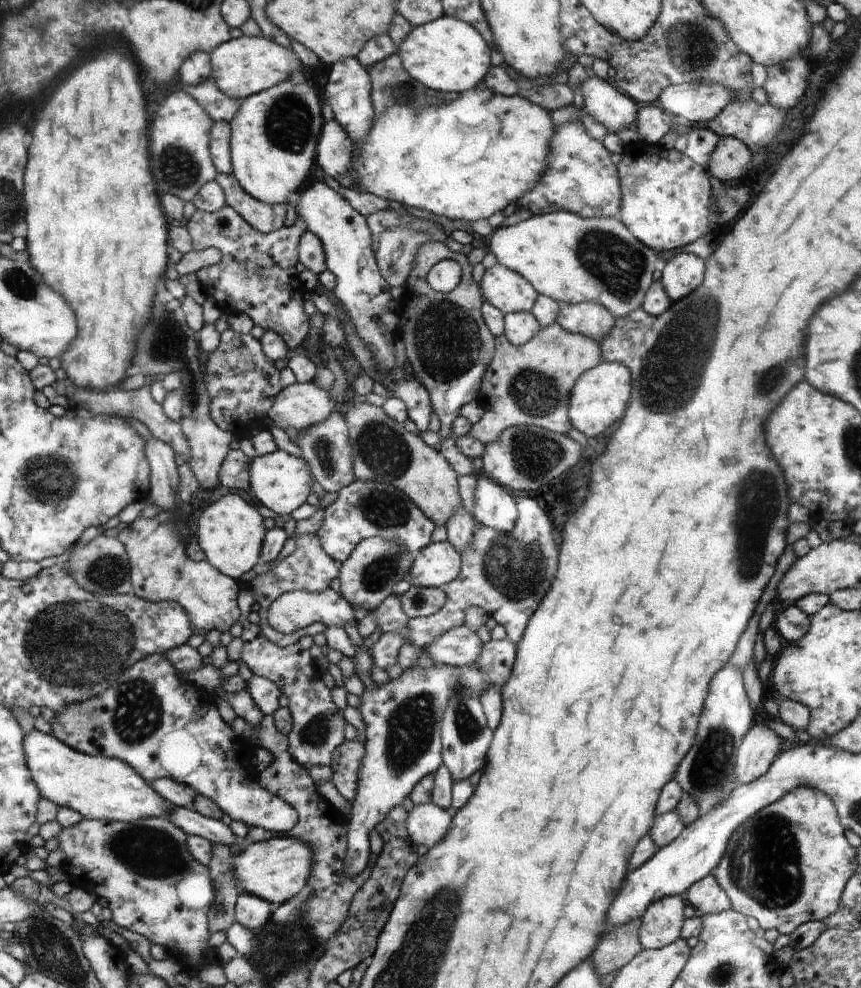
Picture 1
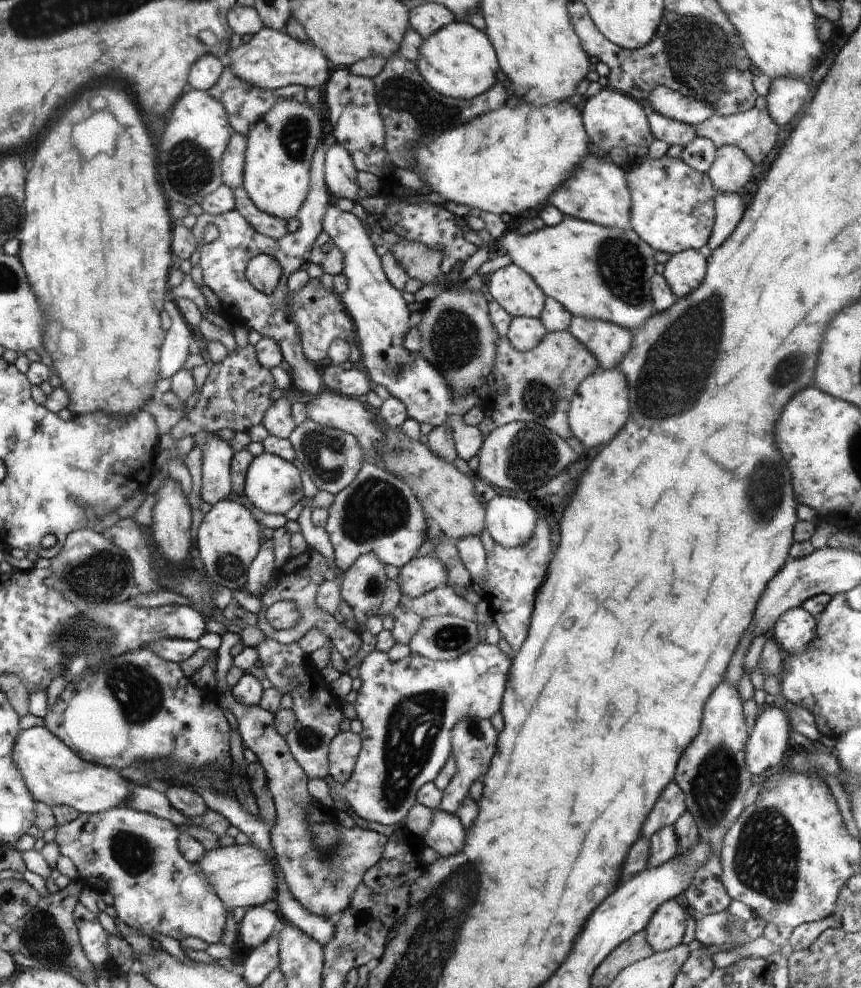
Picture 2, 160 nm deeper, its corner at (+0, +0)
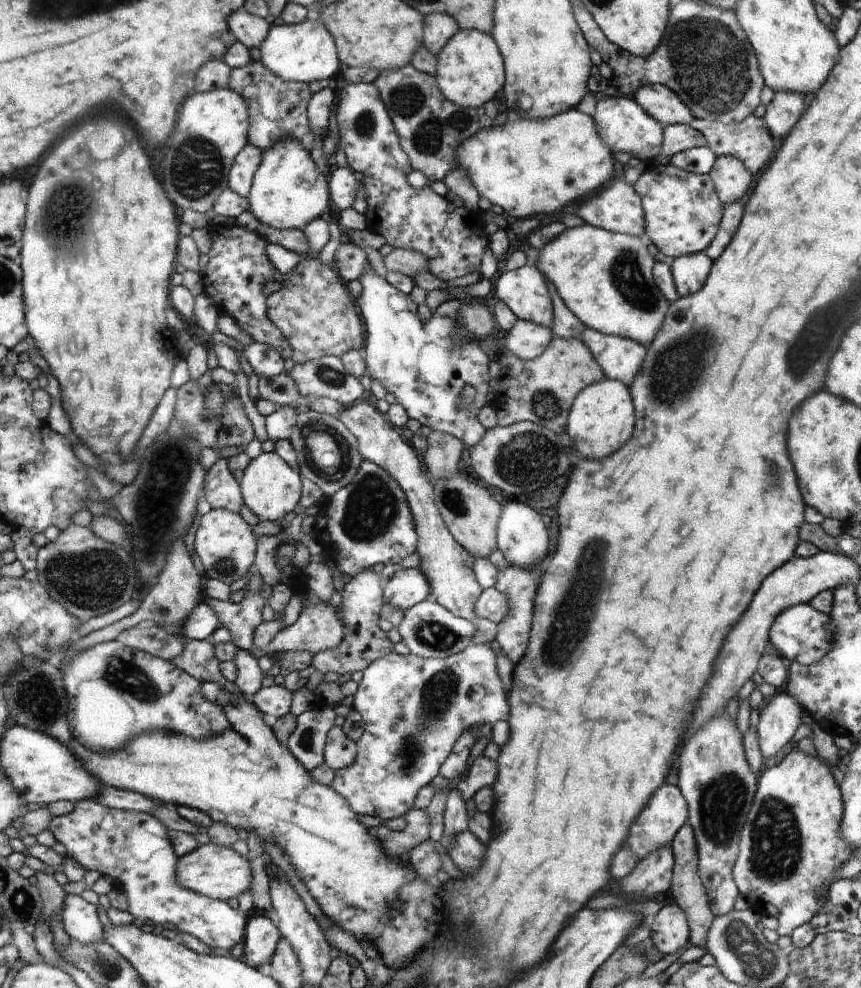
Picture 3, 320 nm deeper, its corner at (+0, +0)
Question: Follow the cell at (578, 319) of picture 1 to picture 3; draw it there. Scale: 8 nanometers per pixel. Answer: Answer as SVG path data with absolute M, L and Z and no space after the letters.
M585 328L582 340L597 363L605 369L606 378L622 381L628 388L634 382L647 353L645 345L618 335L607 335Z

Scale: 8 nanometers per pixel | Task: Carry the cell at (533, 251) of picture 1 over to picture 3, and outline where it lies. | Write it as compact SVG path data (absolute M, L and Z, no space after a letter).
M592 224L566 229L540 250L536 268L546 280L556 287L564 304L588 329L607 335L618 335L647 345L653 342L665 322L670 308L669 300L662 294L652 278L654 258L646 250L646 242L632 235L613 233Z

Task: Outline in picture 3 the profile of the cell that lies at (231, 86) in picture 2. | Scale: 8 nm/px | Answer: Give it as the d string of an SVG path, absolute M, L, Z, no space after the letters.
M260 61L248 63L246 66L231 69L227 88L243 96L249 106L248 142L267 151L280 139L294 139L300 141L307 150L315 146L315 136L307 117L308 106L313 94L309 84L287 81L276 76Z

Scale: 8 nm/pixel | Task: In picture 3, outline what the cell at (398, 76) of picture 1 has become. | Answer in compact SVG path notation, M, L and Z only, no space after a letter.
M408 64L397 71L380 71L373 82L390 112L397 129L400 146L408 155L411 168L422 172L429 184L459 168L457 153L465 142L481 129L489 128L499 111L496 104L486 103L478 108L454 104L441 91L437 77Z

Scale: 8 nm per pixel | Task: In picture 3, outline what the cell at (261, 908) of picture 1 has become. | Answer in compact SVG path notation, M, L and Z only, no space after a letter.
M253 911L243 940L243 960L257 969L264 964L270 964L281 937L279 928L274 926L265 914Z

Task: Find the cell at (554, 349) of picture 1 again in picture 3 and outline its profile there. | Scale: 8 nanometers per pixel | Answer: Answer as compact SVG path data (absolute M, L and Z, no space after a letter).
M498 331L499 348L496 361L498 390L494 397L494 410L498 426L509 427L514 423L530 421L554 432L566 430L567 418L576 395L589 384L604 378L597 359L590 348L580 339L565 339L553 335L549 348L537 359L522 360L505 347L505 336Z

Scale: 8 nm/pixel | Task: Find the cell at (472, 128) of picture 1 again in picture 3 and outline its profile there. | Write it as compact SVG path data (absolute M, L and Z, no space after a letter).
M570 109L549 119L532 120L512 116L506 124L481 129L465 140L457 153L457 159L459 168L468 172L480 197L498 204L509 219L528 219L542 212L555 217L555 214L560 214L560 210L576 198L590 194L602 182L606 184L614 178L614 158L610 147L598 134L593 117L579 109Z

